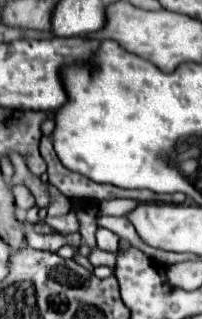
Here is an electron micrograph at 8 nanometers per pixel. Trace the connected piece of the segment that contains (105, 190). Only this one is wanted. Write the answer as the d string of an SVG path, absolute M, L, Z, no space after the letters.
M42 136L40 154L48 164L48 182L54 184L70 200L78 200L86 204L94 204L98 200L112 200L112 198L132 198L138 202L158 202L158 204L184 204L186 200L184 194L156 194L148 190L122 190L112 184L96 184L84 178L82 174L64 168L64 164L58 160L54 152L50 136Z

